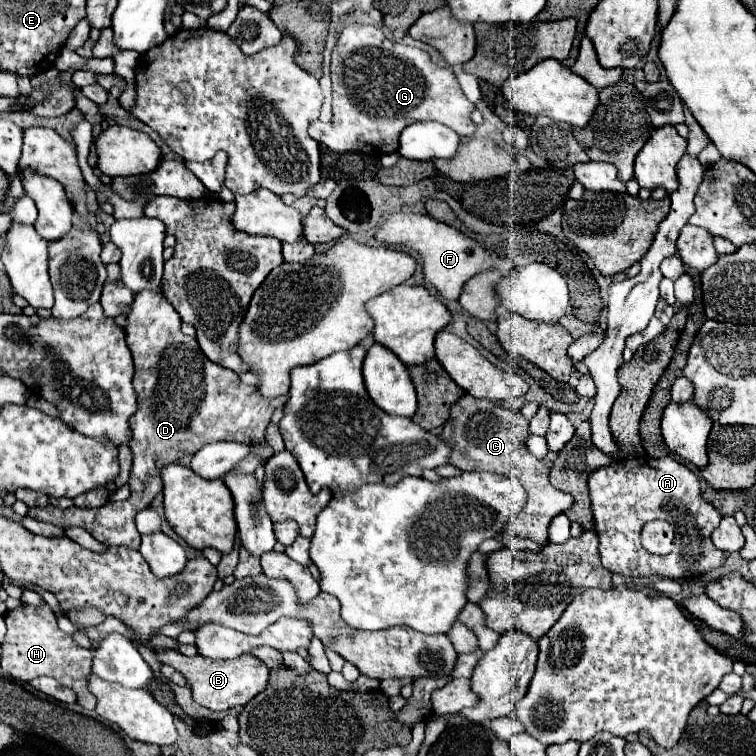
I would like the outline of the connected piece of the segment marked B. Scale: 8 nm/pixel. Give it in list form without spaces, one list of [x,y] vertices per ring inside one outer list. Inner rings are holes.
[[[160,648],[160,650],[156,650],[156,658],[158,658],[160,664],[170,664],[178,672],[182,672],[184,678],[188,680],[190,688],[192,688],[192,698],[200,706],[204,706],[208,710],[214,710],[214,712],[244,706],[268,684],[266,664],[252,654],[244,654],[244,656],[238,656],[234,660],[210,660],[210,658],[204,658],[204,656],[188,658],[184,654],[180,654],[178,650]]]

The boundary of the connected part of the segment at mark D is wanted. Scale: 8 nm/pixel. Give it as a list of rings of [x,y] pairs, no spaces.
[[[162,290],[160,292],[140,292],[134,298],[132,304],[132,312],[128,314],[128,326],[126,326],[126,342],[128,348],[134,356],[134,368],[136,368],[136,376],[134,376],[134,388],[138,392],[138,412],[132,416],[132,440],[130,440],[130,450],[132,450],[132,468],[130,468],[130,480],[128,480],[128,488],[130,488],[130,496],[124,502],[108,502],[100,508],[76,508],[70,506],[66,510],[56,508],[52,504],[48,504],[46,508],[30,508],[28,514],[36,520],[44,520],[44,522],[52,522],[56,526],[82,526],[86,528],[98,542],[106,544],[106,546],[136,546],[136,536],[140,536],[140,532],[136,530],[134,524],[134,516],[150,506],[152,498],[162,490],[162,478],[160,478],[160,470],[172,462],[178,462],[178,458],[196,452],[198,448],[202,448],[208,442],[220,442],[220,440],[228,440],[228,442],[238,442],[238,444],[246,444],[246,446],[256,446],[256,444],[264,444],[264,432],[266,426],[270,424],[272,412],[276,406],[284,406],[288,396],[278,396],[278,398],[264,398],[260,396],[260,392],[252,386],[246,386],[240,382],[238,374],[234,374],[228,368],[222,368],[218,364],[212,364],[200,350],[196,338],[182,334],[180,330],[180,316],[178,312],[172,308],[172,304],[166,302]]]

